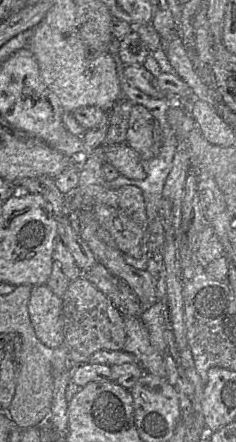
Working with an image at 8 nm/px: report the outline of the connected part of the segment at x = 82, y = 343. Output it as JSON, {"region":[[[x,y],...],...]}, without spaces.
{"region":[[[81,275],[70,282],[62,298],[65,318],[65,343],[70,363],[80,365],[89,362],[91,355],[101,350],[124,349],[126,333],[124,317],[110,299]]]}

